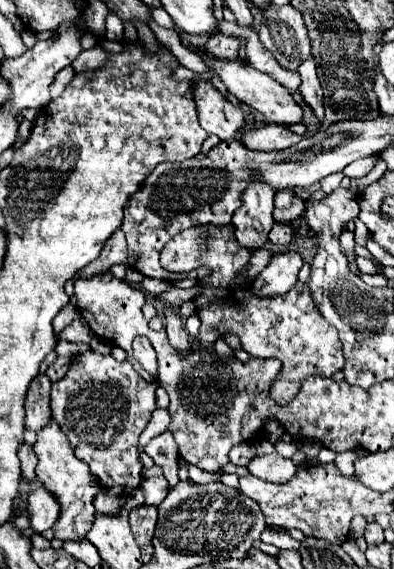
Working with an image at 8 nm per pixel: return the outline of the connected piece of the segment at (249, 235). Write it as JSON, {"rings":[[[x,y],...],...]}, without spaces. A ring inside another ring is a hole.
{"rings":[[[249,182],[241,196],[241,206],[233,214],[235,238],[245,248],[263,248],[273,226],[273,198],[275,190],[265,182]]]}

